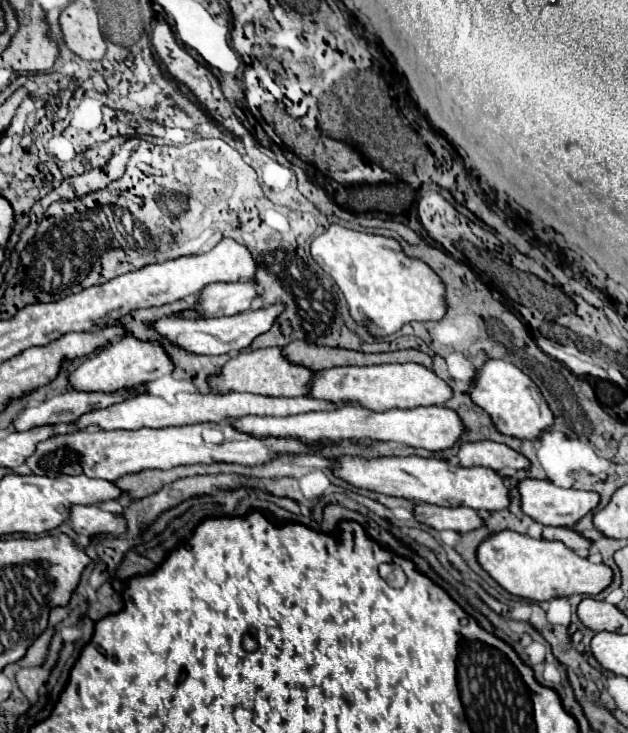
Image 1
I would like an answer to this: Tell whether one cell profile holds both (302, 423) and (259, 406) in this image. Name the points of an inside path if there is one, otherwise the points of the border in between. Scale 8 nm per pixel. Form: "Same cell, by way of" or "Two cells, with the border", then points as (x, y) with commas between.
Two cells, with the border (227, 421), (229, 419), (236, 419), (249, 415), (263, 417), (286, 417), (313, 411), (330, 411), (336, 409), (338, 406)

